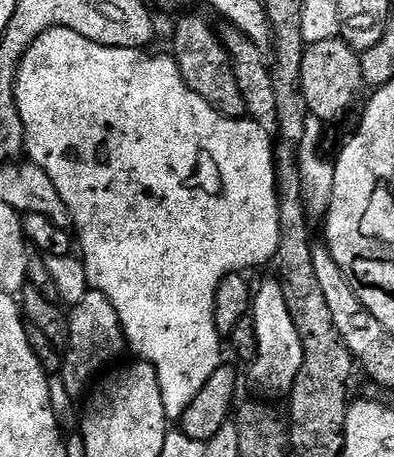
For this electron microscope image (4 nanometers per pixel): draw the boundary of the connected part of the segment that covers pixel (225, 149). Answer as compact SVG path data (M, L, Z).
M48 29L26 51L17 67L17 110L25 124L25 148L28 160L38 165L55 183L55 191L63 199L69 212L72 232L79 246L79 256L85 263L90 286L98 289L107 299L121 320L125 340L130 350L137 352L140 360L155 367L159 387L165 398L165 415L170 422L180 422L187 403L199 395L203 383L217 370L223 337L216 329L216 289L222 279L232 273L245 271L248 265L272 262L279 247L279 203L277 197L277 167L275 145L271 135L248 119L225 117L215 111L191 87L185 85L177 62L172 56L152 57L145 49L112 49L91 43L70 29Z

